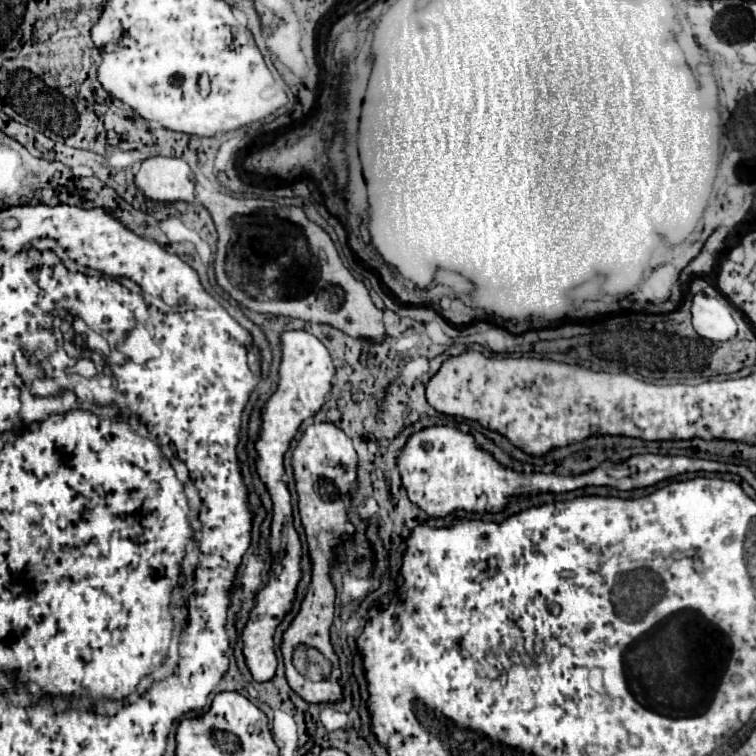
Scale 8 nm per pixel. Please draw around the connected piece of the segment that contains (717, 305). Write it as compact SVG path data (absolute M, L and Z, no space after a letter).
M697 294L693 298L693 328L699 336L707 340L725 342L737 334L737 324L731 316L731 306L711 298L707 294Z

